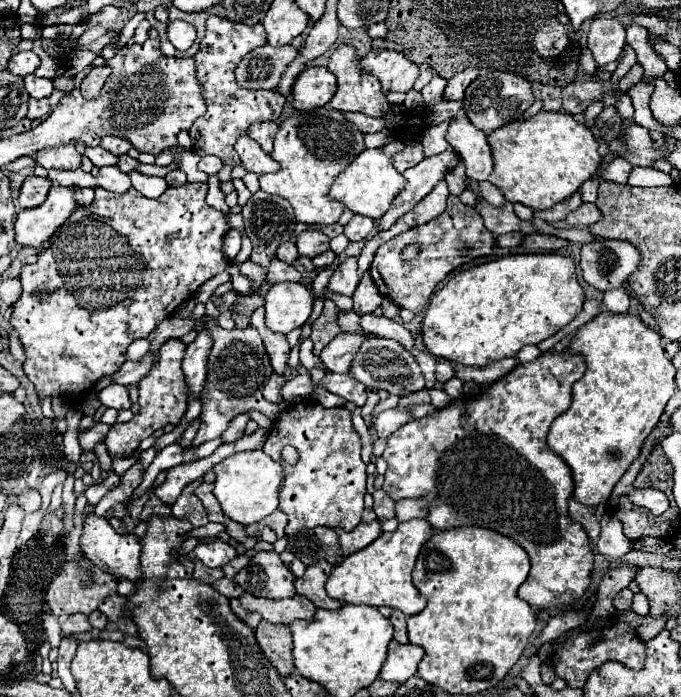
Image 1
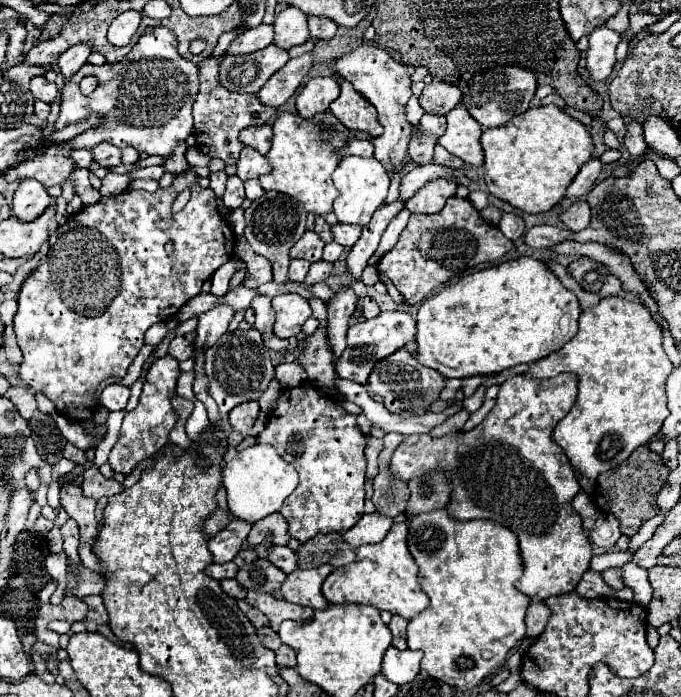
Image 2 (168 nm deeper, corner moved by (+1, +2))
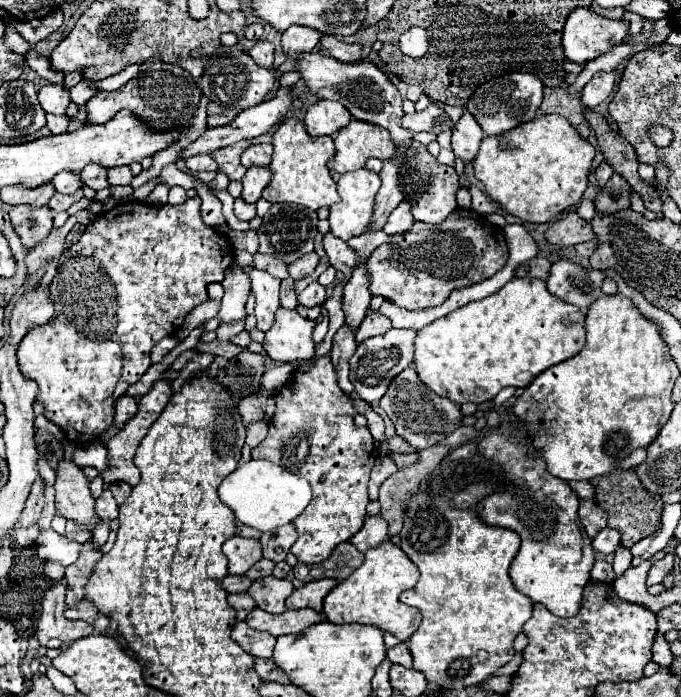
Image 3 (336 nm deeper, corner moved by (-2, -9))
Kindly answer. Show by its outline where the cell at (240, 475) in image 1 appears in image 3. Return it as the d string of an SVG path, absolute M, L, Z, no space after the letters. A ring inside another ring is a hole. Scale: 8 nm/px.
M251 460L223 478L219 486L219 498L233 510L237 522L251 526L259 532L267 532L289 524L295 516L303 512L303 508L311 502L311 486L301 476L273 462Z

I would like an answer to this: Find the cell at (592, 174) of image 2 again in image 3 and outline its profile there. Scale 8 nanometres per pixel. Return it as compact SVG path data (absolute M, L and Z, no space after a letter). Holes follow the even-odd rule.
M601 162L599 168L595 170L595 178L597 178L597 188L599 190L605 186L605 182L611 178L611 174L613 174L613 168L607 162Z

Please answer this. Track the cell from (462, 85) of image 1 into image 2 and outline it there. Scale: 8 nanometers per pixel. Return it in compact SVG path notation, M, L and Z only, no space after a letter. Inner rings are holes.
M434 79L424 87L420 95L420 107L432 115L446 115L460 103L460 89L452 83L442 83Z

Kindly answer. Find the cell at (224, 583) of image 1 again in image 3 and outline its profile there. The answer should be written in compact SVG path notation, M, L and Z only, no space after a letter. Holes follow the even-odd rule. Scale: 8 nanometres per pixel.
M229 594L227 602L235 608L237 620L245 620L247 612L251 612L255 608L255 602L247 594Z

